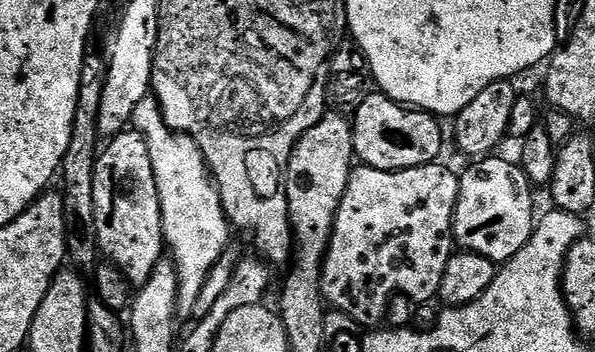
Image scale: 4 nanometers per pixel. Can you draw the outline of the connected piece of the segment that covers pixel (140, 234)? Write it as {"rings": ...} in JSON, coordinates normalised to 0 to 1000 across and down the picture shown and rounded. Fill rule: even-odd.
{"rings":[[[227,366],[208,369],[187,392],[176,418],[163,443],[155,531],[165,707],[180,739],[195,750],[224,818],[234,821],[250,798],[262,753],[274,739],[279,713],[276,648],[271,628],[271,571],[266,565],[257,466],[252,463],[250,420],[245,418],[242,386]]]}

